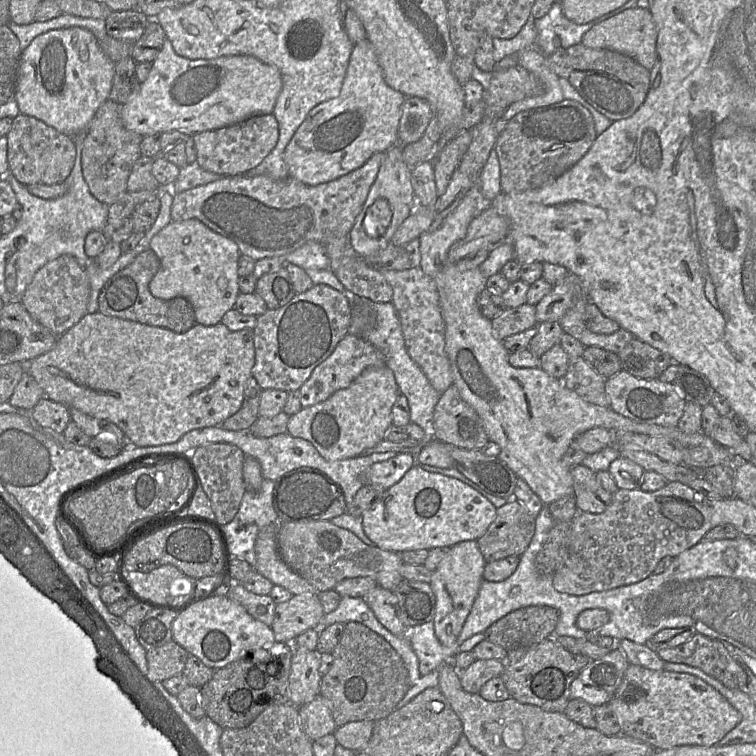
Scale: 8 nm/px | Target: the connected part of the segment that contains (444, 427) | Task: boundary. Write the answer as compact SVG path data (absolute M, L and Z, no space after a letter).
M452 384L441 394L433 416L435 439L465 450L481 450L489 438L483 423Z

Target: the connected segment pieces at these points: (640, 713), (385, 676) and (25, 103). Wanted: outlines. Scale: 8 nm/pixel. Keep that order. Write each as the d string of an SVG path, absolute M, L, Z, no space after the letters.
M630 664L613 697L608 702L618 719L621 734L641 740L655 750L667 750L677 746L696 745L711 747L728 734L741 721L741 714L717 690L700 678L681 672L650 670Z
M359 622L344 624L329 671L321 678L320 695L327 701L336 728L360 720L378 721L390 715L410 689L406 663L386 640Z
M72 27L67 29L51 30L37 36L23 51L18 70L14 100L17 102L20 114L34 117L69 137L74 137L85 132L99 107L109 99L114 76L114 65L115 64L102 51L97 38L86 29Z

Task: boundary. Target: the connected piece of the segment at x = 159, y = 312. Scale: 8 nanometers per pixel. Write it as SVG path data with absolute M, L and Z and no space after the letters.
M145 249L125 268L113 275L103 286L98 297L98 312L124 320L184 333L196 324L192 305L183 297L163 300L154 297L149 289L160 267L158 256L152 249Z

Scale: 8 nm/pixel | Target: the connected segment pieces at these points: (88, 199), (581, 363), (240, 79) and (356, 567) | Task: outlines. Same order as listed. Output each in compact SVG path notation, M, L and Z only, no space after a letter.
M76 154L76 160L74 163L74 167L69 175L69 177L66 179L66 181L64 182L67 188L67 192L61 196L60 198L57 199L50 199L50 200L45 200L42 198L38 198L36 196L33 196L32 194L29 193L28 189L26 186L22 185L14 176L10 175L8 176L8 181L9 184L11 185L11 187L13 188L15 195L17 197L17 201L20 205L20 207L22 208L22 215L24 215L25 218L25 226L26 226L26 221L29 223L29 227L27 229L27 227L24 227L25 233L23 235L23 240L25 240L25 247L24 247L24 251L18 251L18 250L11 250L11 253L13 253L14 256L12 256L8 262L9 264L13 264L15 265L15 268L17 270L17 275L16 275L16 287L15 287L15 297L18 297L19 293L22 290L22 285L24 284L28 284L28 286L30 285L30 283L32 282L34 275L35 275L35 271L38 269L38 267L40 267L42 264L44 264L46 261L52 260L55 257L60 257L62 255L67 255L67 254L77 254L79 257L81 257L81 259L87 259L87 255L85 253L84 250L84 244L85 244L85 238L87 236L88 233L90 233L91 231L102 231L105 228L107 221L108 221L108 214L109 214L109 206L106 204L103 204L101 202L99 202L91 193L90 190L85 182L85 179L83 177L83 173L82 173L82 167L81 167L81 159L79 159L79 154Z
M583 356L570 358L564 385L579 395L584 401L601 407L610 407L605 391L605 378L585 361Z
M165 38L162 49L152 62L148 78L122 105L121 116L125 127L142 137L171 131L196 134L231 126L252 116L271 114L281 89L282 78L278 69L253 56L190 60L177 55L171 42Z
M278 521L278 552L281 559L295 573L307 580L316 593L334 590L342 580L369 577L389 591L403 580L401 554L364 544L351 531L337 527L330 521Z

